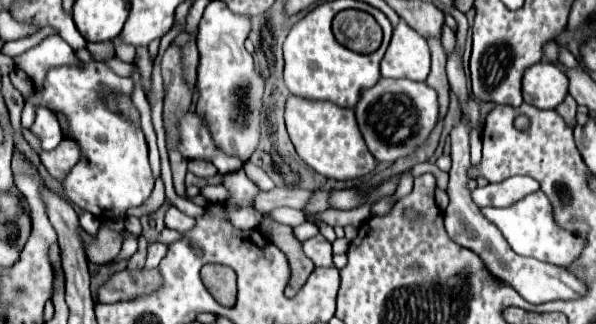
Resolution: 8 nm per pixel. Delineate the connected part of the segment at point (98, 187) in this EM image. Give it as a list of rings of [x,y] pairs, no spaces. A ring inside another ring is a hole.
[[[78,63],[76,67],[50,67],[42,89],[34,89],[22,109],[22,126],[34,123],[36,107],[46,107],[64,115],[66,127],[62,135],[80,147],[80,161],[72,167],[62,193],[76,207],[90,211],[100,221],[124,217],[128,209],[140,207],[148,201],[154,189],[154,175],[148,163],[148,143],[142,129],[118,109],[118,97],[132,97],[134,81],[116,75],[104,63]],[[70,101],[70,103],[68,103]]]

